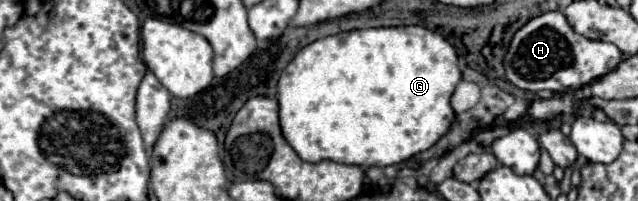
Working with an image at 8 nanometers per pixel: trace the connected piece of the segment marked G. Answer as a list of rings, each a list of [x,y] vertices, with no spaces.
[[[408,25],[338,33],[298,51],[282,71],[278,81],[280,127],[292,149],[308,163],[330,159],[360,167],[394,165],[430,149],[450,129],[456,117],[450,97],[460,79],[454,47],[440,33],[426,27]]]

